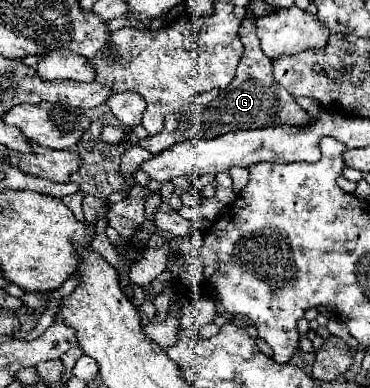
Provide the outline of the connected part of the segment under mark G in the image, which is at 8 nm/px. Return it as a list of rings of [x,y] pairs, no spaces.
[[[247,16],[239,26],[239,36],[245,46],[245,54],[241,56],[237,76],[233,78],[231,86],[227,86],[211,104],[191,104],[183,110],[177,110],[173,114],[167,114],[165,128],[157,136],[149,136],[145,140],[139,140],[139,146],[145,148],[151,154],[159,154],[165,148],[171,148],[187,138],[217,138],[219,134],[227,134],[229,130],[249,130],[249,128],[263,128],[263,126],[277,126],[277,124],[295,124],[303,126],[311,118],[301,110],[301,106],[293,100],[293,96],[279,86],[273,78],[273,66],[271,58],[267,58],[259,46],[257,36],[257,18]]]

